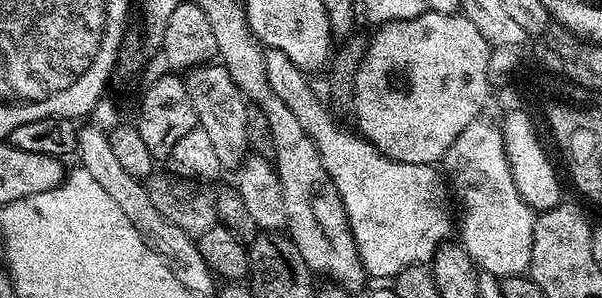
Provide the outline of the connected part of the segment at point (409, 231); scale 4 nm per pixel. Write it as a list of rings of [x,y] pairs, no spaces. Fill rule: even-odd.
[[[266,48],[265,53],[264,70],[268,74],[268,86],[272,86],[276,98],[280,98],[284,102],[284,106],[288,106],[288,110],[292,110],[292,114],[296,114],[296,122],[300,122],[300,126],[304,126],[304,134],[308,134],[308,138],[312,140],[316,150],[320,154],[320,162],[324,162],[324,170],[330,176],[331,182],[336,186],[336,190],[342,199],[342,205],[346,211],[346,221],[350,227],[352,238],[356,242],[356,250],[360,254],[360,262],[362,263],[362,268],[366,271],[367,277],[374,278],[374,276],[386,276],[386,278],[393,278],[397,272],[404,270],[408,266],[412,266],[413,264],[426,264],[433,260],[434,251],[451,239],[450,208],[446,205],[446,192],[448,196],[448,188],[444,183],[443,177],[440,175],[439,169],[433,164],[409,164],[408,162],[389,160],[380,149],[374,148],[363,136],[361,136],[361,134],[355,131],[353,127],[350,127],[350,129],[345,128],[342,124],[334,124],[334,119],[336,119],[335,113],[327,107],[324,103],[323,97],[321,100],[321,98],[310,89],[310,84],[306,81],[309,79],[304,75],[302,69],[295,66],[292,60],[288,58],[288,54],[284,54],[275,48]]]

